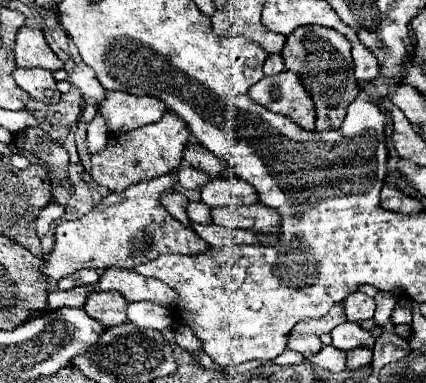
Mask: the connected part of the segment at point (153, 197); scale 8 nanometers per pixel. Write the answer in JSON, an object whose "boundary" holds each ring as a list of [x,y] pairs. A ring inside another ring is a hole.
{"boundary":[[[165,174],[147,182],[137,182],[123,192],[107,194],[99,206],[89,214],[71,220],[59,222],[55,228],[55,246],[45,258],[41,272],[47,278],[61,280],[81,268],[105,270],[111,266],[131,270],[137,264],[155,260],[159,254],[199,254],[209,246],[201,240],[189,226],[177,222],[165,208],[161,208],[159,196],[171,192],[177,182],[177,174]]]}

